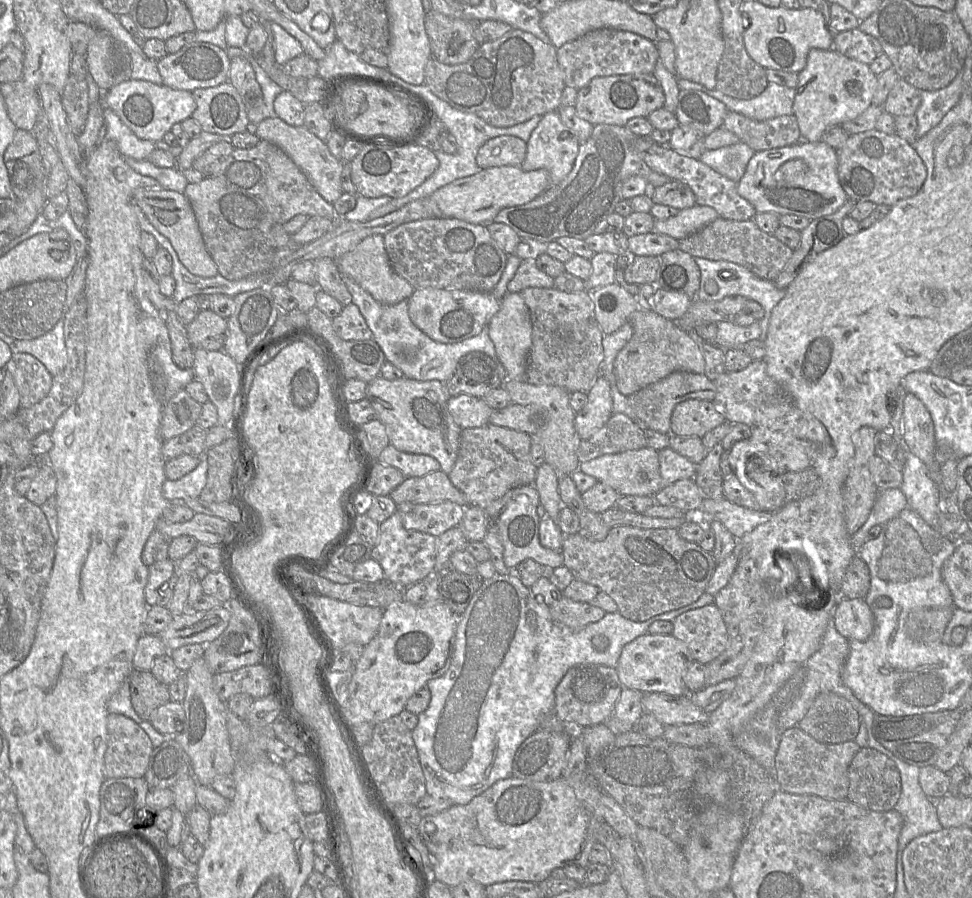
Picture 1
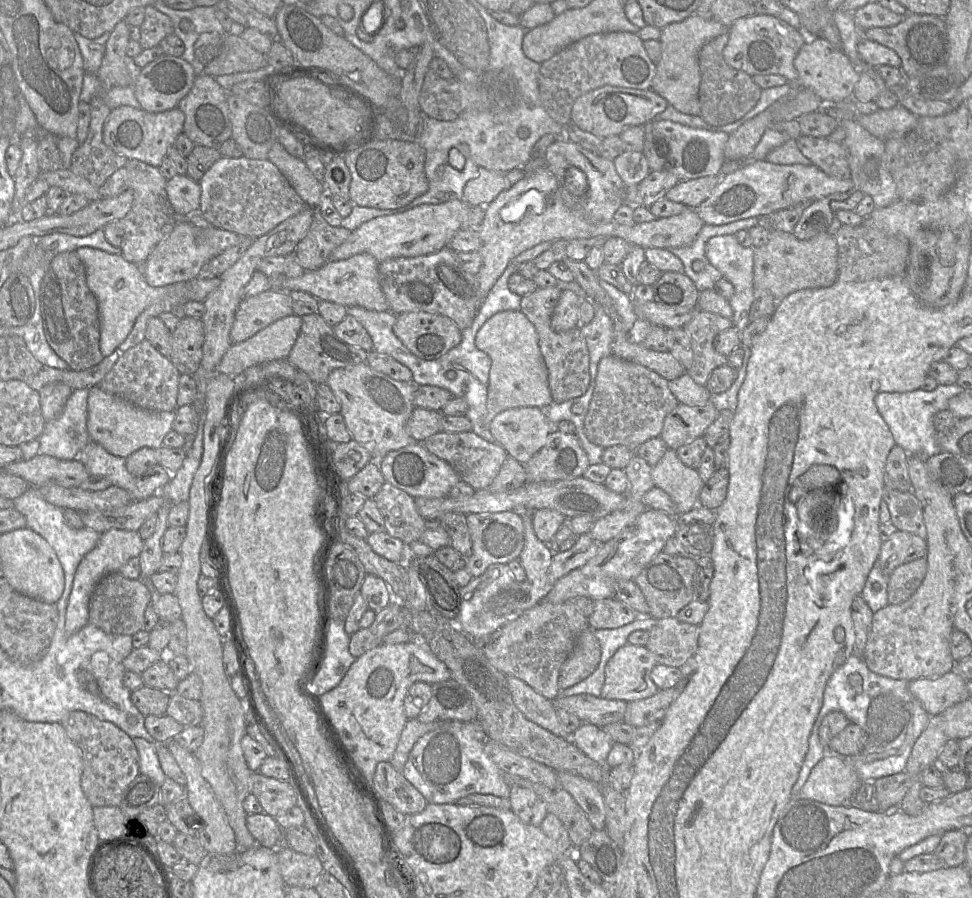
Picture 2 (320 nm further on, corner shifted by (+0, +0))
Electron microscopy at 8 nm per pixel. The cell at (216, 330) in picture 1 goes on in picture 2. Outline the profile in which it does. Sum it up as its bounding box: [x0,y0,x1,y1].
[169,317,204,376]

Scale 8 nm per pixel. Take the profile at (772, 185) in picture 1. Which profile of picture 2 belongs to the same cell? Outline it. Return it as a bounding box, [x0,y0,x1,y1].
[695,160,858,225]

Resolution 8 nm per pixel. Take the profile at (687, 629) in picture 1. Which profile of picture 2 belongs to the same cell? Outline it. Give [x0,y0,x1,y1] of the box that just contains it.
[645,617,699,668]

